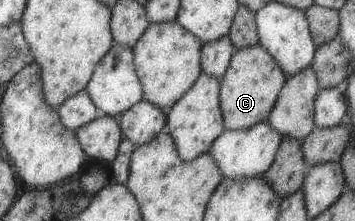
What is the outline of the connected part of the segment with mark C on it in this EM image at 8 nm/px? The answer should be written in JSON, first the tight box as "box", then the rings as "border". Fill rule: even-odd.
{"box":[220,43,287,130],"border":[[[259,43],[247,48],[235,50],[231,57],[228,69],[220,79],[220,105],[226,130],[243,130],[268,119],[280,90],[286,83],[287,75],[280,64]]]}

